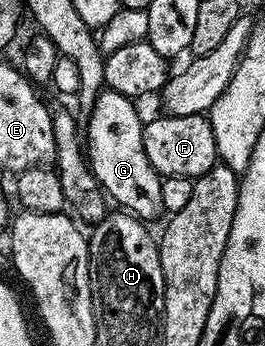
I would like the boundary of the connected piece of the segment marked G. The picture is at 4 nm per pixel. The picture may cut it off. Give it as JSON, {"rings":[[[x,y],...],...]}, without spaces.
{"rings":[[[103,90],[84,124],[84,148],[94,177],[107,197],[113,203],[115,200],[119,209],[137,216],[143,222],[151,222],[164,212],[160,198],[163,177],[158,175],[152,162],[148,162],[148,154],[144,154],[144,120],[138,117],[134,104],[135,101],[129,96]]]}

